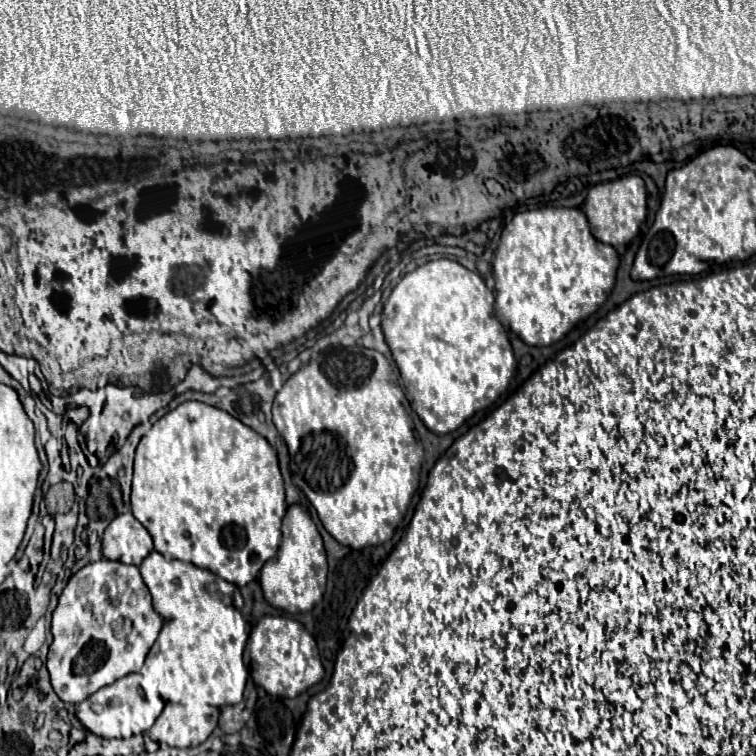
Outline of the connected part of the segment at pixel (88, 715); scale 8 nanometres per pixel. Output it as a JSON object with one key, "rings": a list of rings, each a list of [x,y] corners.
{"rings":[[[145,666],[138,673],[127,674],[119,680],[115,680],[109,686],[99,688],[95,694],[85,698],[81,704],[77,704],[75,714],[83,728],[89,732],[101,736],[101,738],[131,738],[135,734],[147,732],[157,716],[161,714],[165,704],[159,694],[159,682],[153,676],[153,672]]]}

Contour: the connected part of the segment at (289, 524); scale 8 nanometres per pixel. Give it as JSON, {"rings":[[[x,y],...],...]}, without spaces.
{"rings":[[[299,504],[287,508],[281,526],[279,552],[275,558],[267,560],[265,566],[261,568],[259,584],[265,600],[273,604],[273,608],[285,610],[289,614],[307,612],[323,598],[327,584],[327,554],[315,522],[311,520],[309,512],[303,510]]]}

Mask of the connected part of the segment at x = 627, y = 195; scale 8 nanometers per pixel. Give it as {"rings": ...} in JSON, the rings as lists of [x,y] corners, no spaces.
{"rings":[[[637,174],[626,175],[613,181],[606,181],[589,188],[587,200],[583,204],[583,212],[587,214],[587,220],[591,224],[591,232],[597,240],[619,246],[629,244],[637,232],[639,226],[647,216],[647,188],[641,176]]]}

